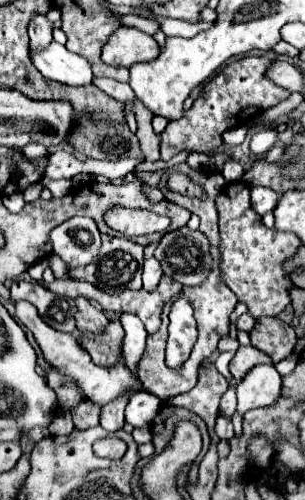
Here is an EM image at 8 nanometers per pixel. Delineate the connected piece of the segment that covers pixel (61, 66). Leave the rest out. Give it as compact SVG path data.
M52 41L42 53L30 53L30 57L34 67L50 81L64 85L90 85L94 79L90 63L56 41Z

